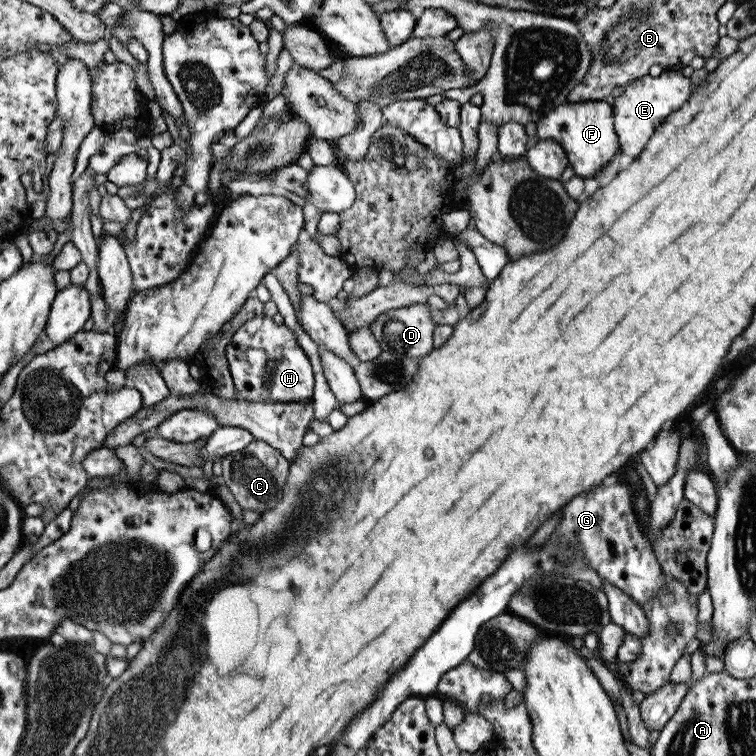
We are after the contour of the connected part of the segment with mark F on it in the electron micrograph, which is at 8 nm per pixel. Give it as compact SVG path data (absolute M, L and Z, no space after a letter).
M605 100L565 101L536 123L536 141L558 141L566 150L568 164L572 164L575 175L583 179L594 178L595 173L603 168L619 149L613 106Z

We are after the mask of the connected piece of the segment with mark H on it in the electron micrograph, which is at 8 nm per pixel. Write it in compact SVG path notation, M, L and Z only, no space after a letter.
M258 316L244 322L234 332L230 344L226 344L226 359L230 365L230 373L234 380L237 396L234 400L245 402L303 402L312 398L315 388L315 377L310 359L298 344L298 336L285 324L273 322L272 317Z

